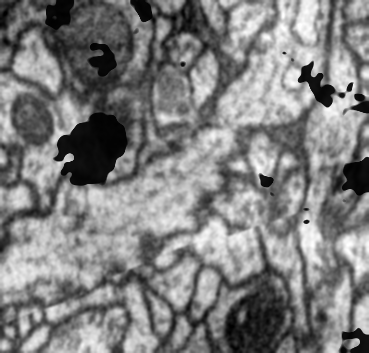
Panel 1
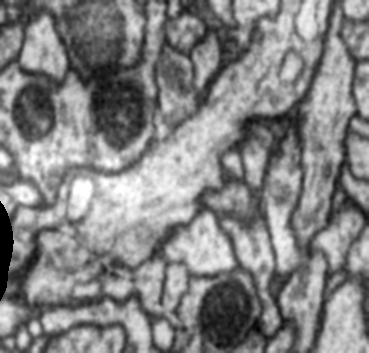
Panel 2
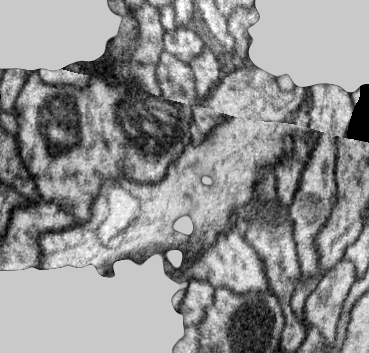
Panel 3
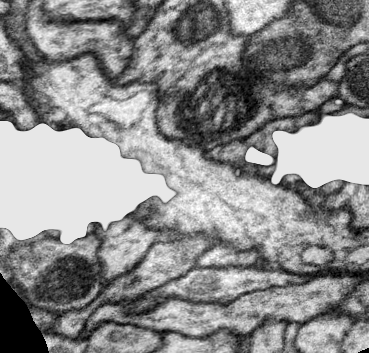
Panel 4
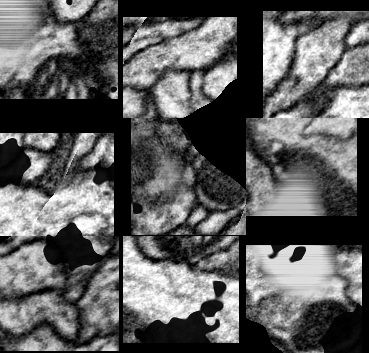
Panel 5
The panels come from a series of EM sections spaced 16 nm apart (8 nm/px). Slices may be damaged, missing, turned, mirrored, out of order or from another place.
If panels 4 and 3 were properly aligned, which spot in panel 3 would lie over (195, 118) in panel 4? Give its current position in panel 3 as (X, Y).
(156, 139)

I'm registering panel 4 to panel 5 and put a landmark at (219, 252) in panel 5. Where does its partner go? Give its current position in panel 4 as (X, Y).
(236, 143)

